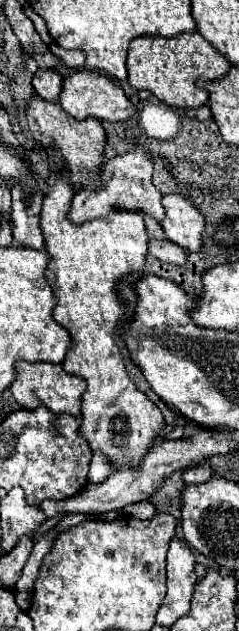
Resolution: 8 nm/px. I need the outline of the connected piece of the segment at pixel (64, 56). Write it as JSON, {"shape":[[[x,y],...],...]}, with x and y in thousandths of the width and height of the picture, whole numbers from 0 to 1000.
{"shape":[[[218,68],[218,71],[209,71],[209,81],[218,81],[234,90],[251,90],[251,94],[259,94],[259,100],[268,100],[268,103],[285,103],[285,106],[318,106],[318,109],[351,106],[360,87],[351,87],[343,81],[285,81],[285,78],[259,78],[259,74],[251,74],[251,71],[234,71],[234,68]]]}

